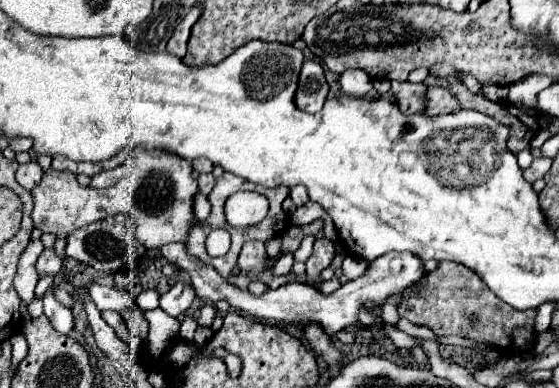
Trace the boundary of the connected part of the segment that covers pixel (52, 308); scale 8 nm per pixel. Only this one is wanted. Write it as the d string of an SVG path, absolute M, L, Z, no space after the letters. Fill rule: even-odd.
M53 287L47 289L47 293L43 295L43 303L45 303L45 315L49 317L53 329L57 329L63 335L69 335L75 329L75 319L71 309L63 307L55 297L53 297Z

